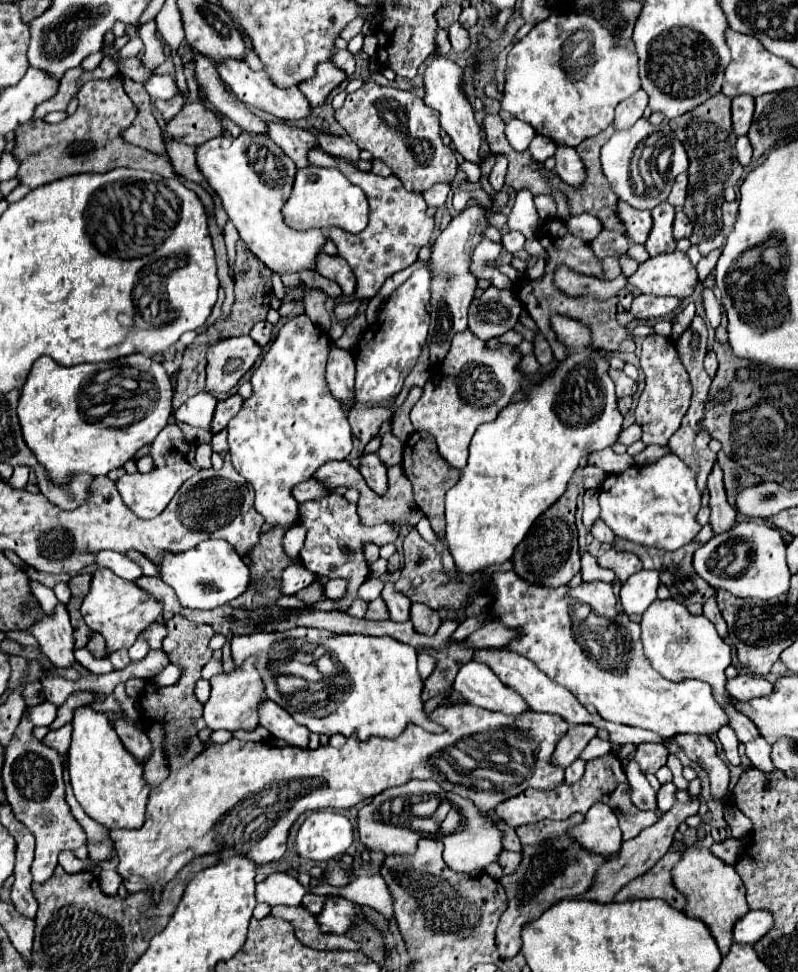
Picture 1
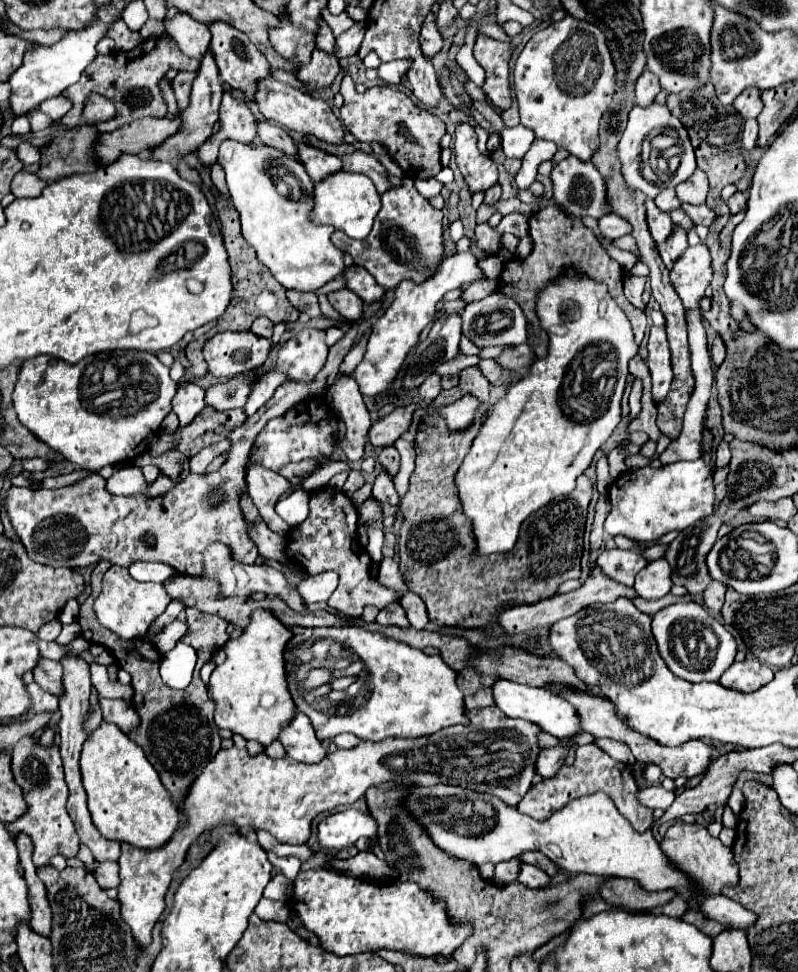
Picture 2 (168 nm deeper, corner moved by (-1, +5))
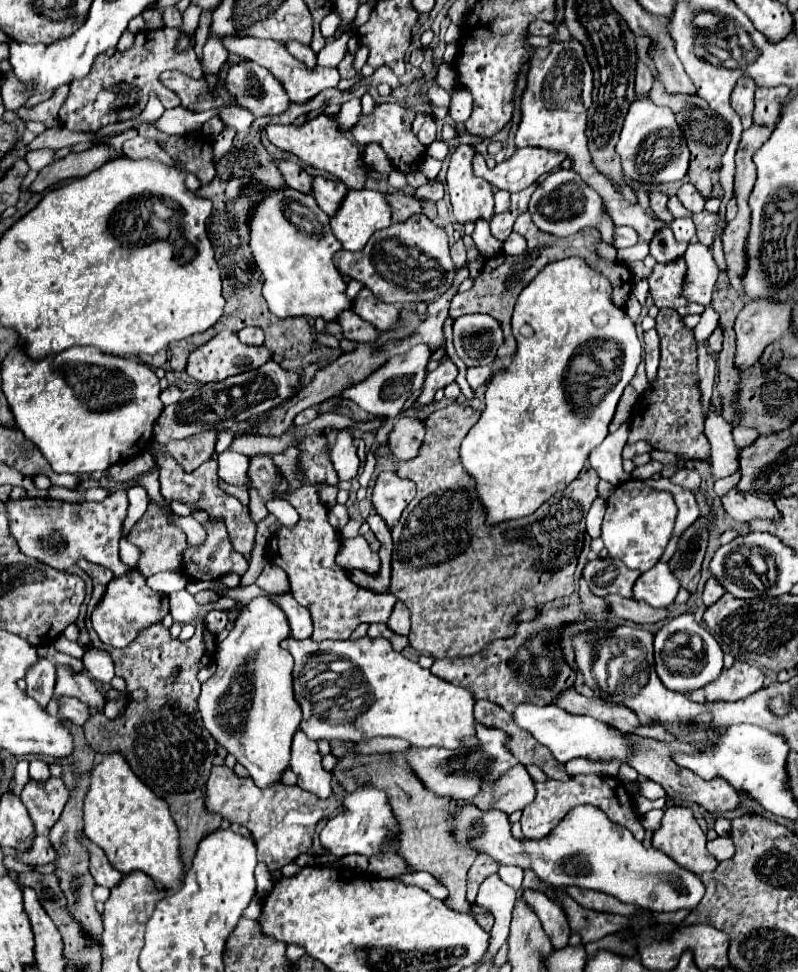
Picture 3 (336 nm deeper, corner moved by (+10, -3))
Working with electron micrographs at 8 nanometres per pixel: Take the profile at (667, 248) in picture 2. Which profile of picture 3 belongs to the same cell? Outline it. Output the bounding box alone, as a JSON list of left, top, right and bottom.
[650,258,704,316]

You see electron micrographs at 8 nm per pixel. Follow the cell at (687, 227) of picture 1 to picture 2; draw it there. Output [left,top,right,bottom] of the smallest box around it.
[681,204,715,226]

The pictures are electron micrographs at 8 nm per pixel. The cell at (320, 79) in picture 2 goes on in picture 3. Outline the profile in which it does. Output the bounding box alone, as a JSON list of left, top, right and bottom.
[286,42,316,68]

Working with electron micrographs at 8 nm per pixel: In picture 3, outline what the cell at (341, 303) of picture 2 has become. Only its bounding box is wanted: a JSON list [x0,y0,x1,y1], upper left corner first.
[338,310,378,342]

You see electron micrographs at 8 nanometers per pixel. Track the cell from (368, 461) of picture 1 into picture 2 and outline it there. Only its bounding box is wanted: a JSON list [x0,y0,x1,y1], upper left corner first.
[373,470,399,504]

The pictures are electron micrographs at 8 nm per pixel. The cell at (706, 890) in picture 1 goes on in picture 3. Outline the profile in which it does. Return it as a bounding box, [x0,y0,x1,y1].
[652,806,718,876]

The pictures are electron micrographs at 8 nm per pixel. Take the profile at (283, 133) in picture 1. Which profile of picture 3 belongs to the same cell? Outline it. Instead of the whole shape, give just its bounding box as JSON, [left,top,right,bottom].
[314,176,348,216]

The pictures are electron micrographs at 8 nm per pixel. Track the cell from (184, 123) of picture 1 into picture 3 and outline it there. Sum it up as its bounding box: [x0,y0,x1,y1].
[28,144,114,194]

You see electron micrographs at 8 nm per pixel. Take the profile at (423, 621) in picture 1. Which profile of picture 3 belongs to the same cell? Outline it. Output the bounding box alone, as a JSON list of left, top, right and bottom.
[386,600,410,636]

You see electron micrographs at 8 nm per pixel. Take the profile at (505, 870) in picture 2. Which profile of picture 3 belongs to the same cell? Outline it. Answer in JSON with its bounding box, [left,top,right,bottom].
[498,866,524,892]

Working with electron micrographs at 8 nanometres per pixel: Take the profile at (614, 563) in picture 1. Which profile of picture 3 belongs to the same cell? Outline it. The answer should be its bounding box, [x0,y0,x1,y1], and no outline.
[582,558,640,598]

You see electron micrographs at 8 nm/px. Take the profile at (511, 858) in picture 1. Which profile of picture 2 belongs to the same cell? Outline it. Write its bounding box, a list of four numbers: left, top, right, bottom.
[517,862,549,888]

